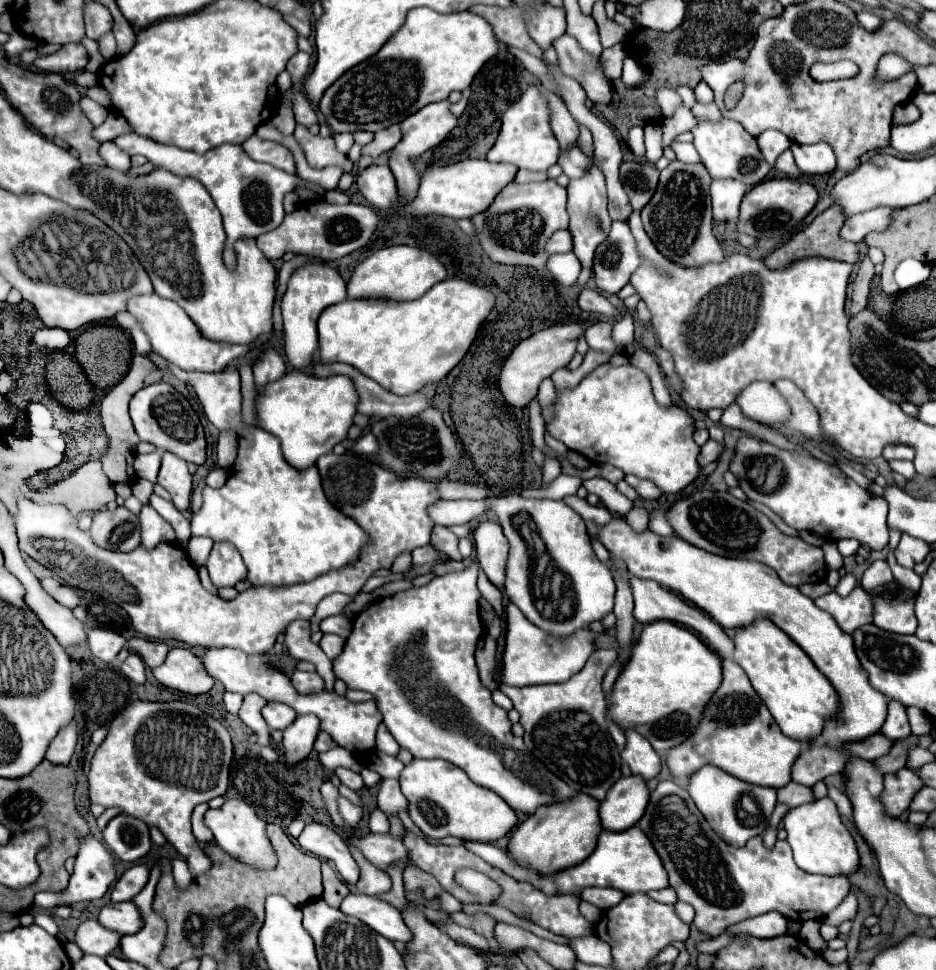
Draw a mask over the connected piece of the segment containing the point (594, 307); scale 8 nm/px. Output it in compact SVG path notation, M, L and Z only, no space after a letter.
M586 288L580 292L578 296L578 304L582 310L588 310L588 312L600 312L600 314L606 315L610 319L615 319L618 315L618 311L612 308L612 304L606 300L606 296L602 296L598 290L594 288Z

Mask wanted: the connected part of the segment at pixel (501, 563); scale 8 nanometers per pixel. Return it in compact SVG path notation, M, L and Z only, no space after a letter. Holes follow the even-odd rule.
M482 522L474 530L474 546L478 550L478 560L488 576L488 580L496 588L504 588L504 576L506 576L506 560L508 560L508 540L496 522ZM506 550L506 558L504 558Z

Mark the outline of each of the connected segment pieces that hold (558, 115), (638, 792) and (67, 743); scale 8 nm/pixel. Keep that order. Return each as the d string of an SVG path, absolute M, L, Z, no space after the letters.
M544 90L544 94L550 100L550 110L552 110L552 130L560 142L560 148L568 148L568 144L576 144L578 142L578 122L572 118L572 114L568 112L566 104L556 96L550 94L548 90Z
M634 774L626 778L622 776L608 792L606 800L602 800L602 806L600 806L602 826L614 832L634 826L644 814L648 796L650 796L650 790L644 778Z
M66 724L58 732L58 736L50 742L50 748L46 752L46 760L54 762L54 764L68 764L70 758L72 758L72 754L74 754L76 742L78 742L76 724Z

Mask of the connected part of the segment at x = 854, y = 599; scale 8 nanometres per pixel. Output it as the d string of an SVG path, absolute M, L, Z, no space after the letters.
M862 586L854 588L848 596L838 596L836 592L828 592L820 598L816 598L816 606L826 610L836 618L840 628L848 634L852 634L856 628L864 624L872 624L872 596Z

